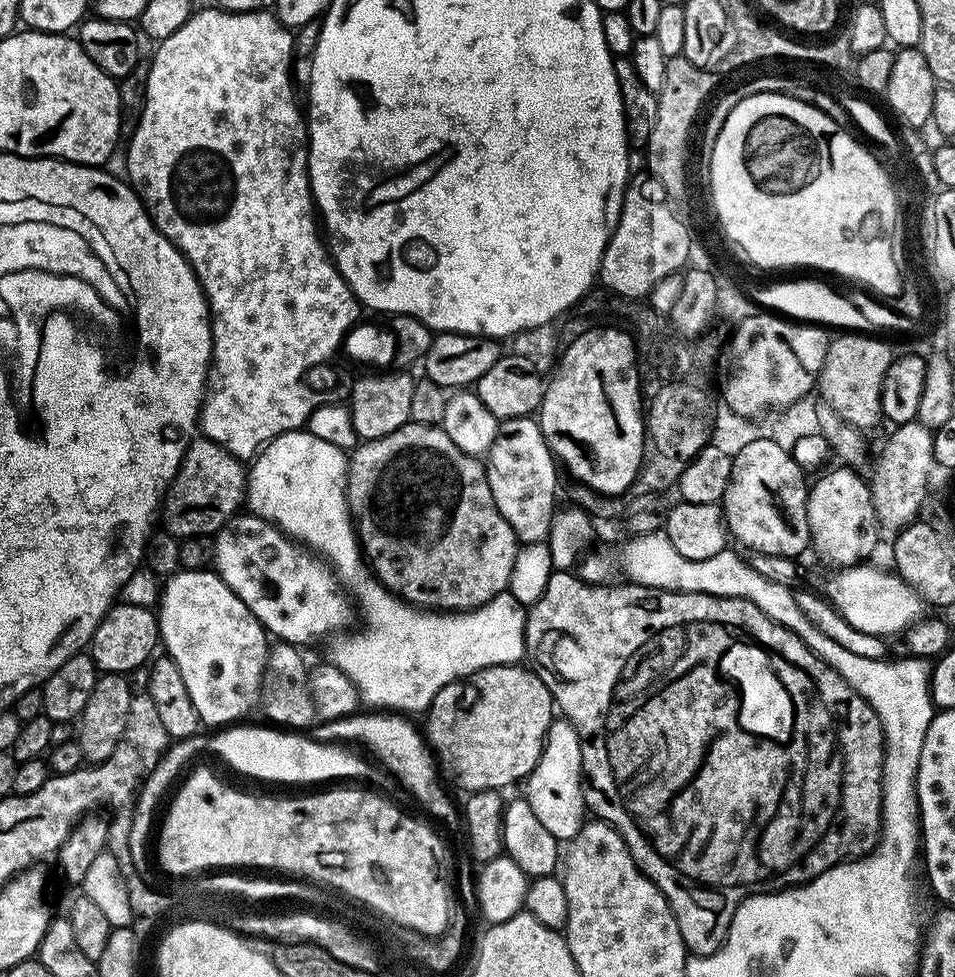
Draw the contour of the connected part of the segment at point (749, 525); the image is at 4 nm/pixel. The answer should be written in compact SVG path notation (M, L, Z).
M767 438L760 439L758 441L751 442L750 445L743 447L739 451L737 456L732 457L732 473L730 474L730 482L726 486L726 494L722 501L722 507L724 509L724 518L728 522L729 533L733 537L736 536L745 544L746 547L750 548L753 553L761 552L762 554L778 555L784 557L796 558L799 552L809 551L810 541L812 538L812 531L810 530L810 522L808 521L808 494L810 491L809 481L804 481L806 472L803 468L800 468L796 464L795 458L792 456L789 449L784 448L778 442L769 440Z

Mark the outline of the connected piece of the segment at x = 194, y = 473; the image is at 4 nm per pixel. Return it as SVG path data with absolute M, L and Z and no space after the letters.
M207 438L193 439L162 501L163 527L177 538L212 536L245 507L247 495L248 472L245 461L218 446L218 442Z

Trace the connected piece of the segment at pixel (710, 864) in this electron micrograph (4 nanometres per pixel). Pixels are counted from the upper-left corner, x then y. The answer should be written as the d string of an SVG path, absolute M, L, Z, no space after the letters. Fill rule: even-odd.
M553 571L542 598L538 598L538 602L534 602L527 609L524 621L524 646L527 655L536 659L537 665L535 664L535 667L541 673L547 674L544 676L544 684L550 690L555 707L559 711L560 708L564 711L561 712L563 719L574 725L580 735L582 766L584 767L587 783L590 785L584 789L584 803L587 811L593 817L611 824L619 832L621 838L626 842L626 846L632 851L637 866L652 879L654 886L658 886L658 890L662 890L662 894L678 922L678 930L682 930L682 942L689 953L692 956L709 956L724 945L736 908L747 896L758 896L766 892L783 892L785 888L795 888L807 884L809 880L812 880L815 876L821 876L824 871L833 868L835 864L855 860L874 851L876 845L880 843L884 822L884 791L882 790L882 766L884 765L886 751L884 728L880 724L876 711L829 664L822 662L822 658L815 656L802 642L802 638L798 638L782 626L778 626L770 618L766 618L766 614L762 614L762 610L758 610L758 606L754 606L754 602L746 602L742 598L711 596L701 592L671 592L665 588L647 588L641 584L631 582L614 583L590 584L581 579L575 571Z

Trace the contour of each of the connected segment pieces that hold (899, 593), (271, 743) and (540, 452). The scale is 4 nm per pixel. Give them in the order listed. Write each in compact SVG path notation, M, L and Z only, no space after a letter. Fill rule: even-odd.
M861 562L833 572L836 573L828 580L827 599L855 630L892 638L907 632L911 624L925 615L924 601L895 571L876 568L871 562Z
M238 724L227 727L209 739L209 751L220 756L236 771L270 782L306 784L330 780L334 776L343 778L348 773L348 753L343 747L321 742L304 734L287 732L272 726L246 726Z
M532 416L503 421L486 457L488 481L495 505L510 522L521 543L543 543L558 510L558 461L548 448L539 423Z

